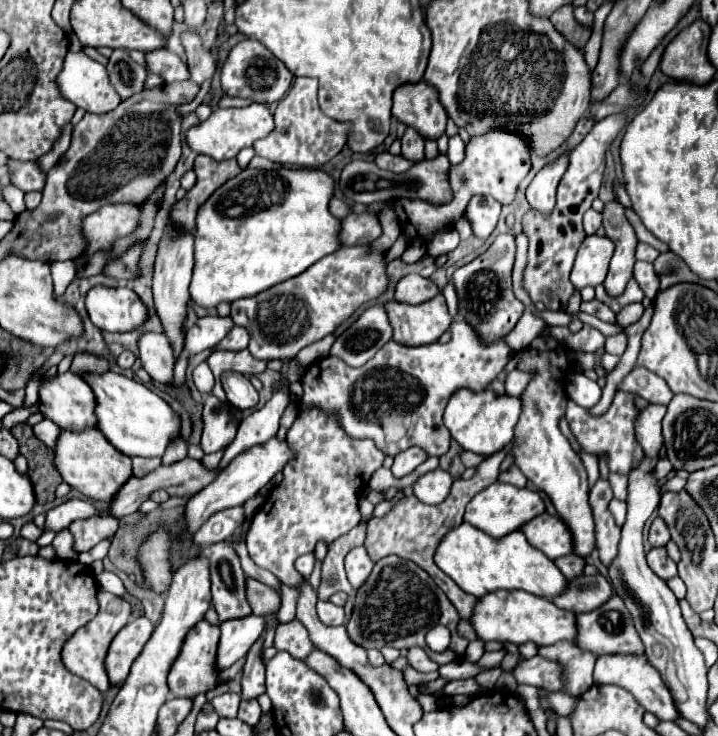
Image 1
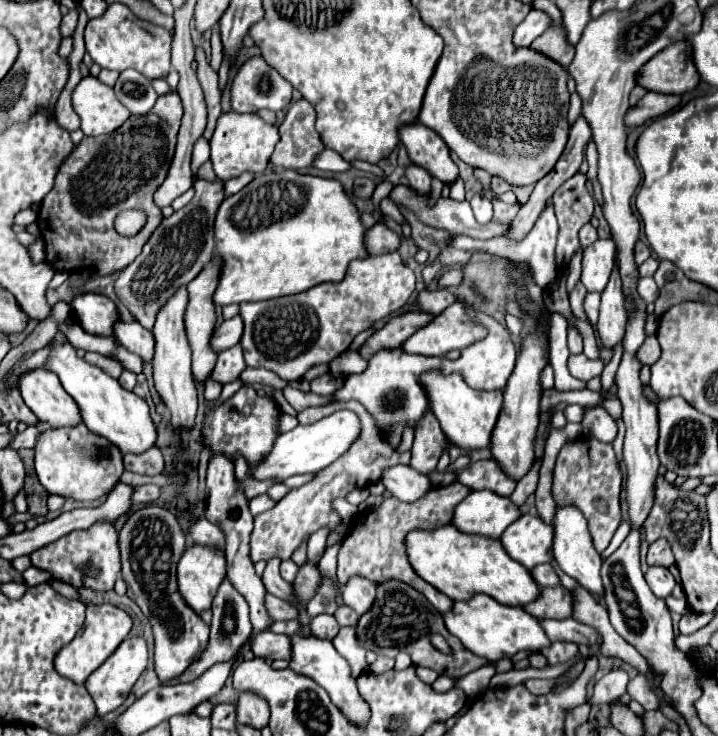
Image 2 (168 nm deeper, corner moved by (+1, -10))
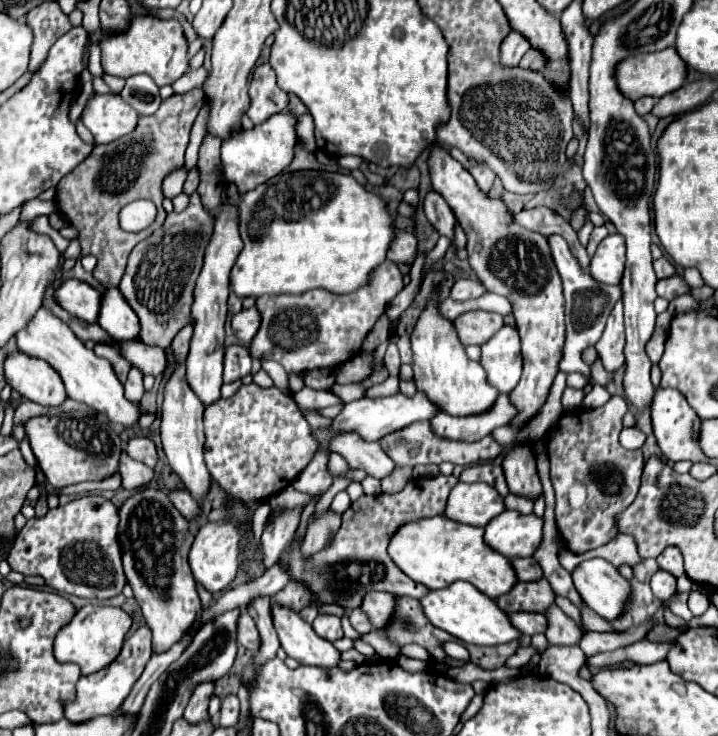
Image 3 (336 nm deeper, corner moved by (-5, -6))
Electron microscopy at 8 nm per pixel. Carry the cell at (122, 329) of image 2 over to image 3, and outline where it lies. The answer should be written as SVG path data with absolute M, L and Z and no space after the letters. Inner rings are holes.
M108 288L102 296L104 304L100 310L98 324L114 338L114 340L134 340L140 334L140 320L136 312L126 304L124 296L118 288Z

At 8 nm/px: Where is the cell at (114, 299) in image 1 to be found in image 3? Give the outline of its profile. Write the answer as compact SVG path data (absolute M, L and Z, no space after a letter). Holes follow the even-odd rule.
M70 278L56 290L56 300L72 316L90 324L98 322L102 308L102 292L98 292L90 284Z

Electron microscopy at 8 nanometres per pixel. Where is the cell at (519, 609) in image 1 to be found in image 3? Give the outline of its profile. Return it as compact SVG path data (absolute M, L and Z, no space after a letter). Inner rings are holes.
M454 582L450 588L432 590L428 596L420 598L420 604L434 626L450 632L462 642L476 646L498 646L522 638L522 632L510 622L508 614L498 606L498 602L494 602L490 596L484 596L468 582Z

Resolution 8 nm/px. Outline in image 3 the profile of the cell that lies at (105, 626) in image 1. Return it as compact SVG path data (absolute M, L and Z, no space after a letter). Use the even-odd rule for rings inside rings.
M88 604L80 608L68 628L62 628L54 640L54 656L58 662L74 662L80 666L82 674L88 676L92 672L102 670L108 666L122 648L122 642L132 626L130 614L126 614L122 608L114 606L98 606L98 604Z

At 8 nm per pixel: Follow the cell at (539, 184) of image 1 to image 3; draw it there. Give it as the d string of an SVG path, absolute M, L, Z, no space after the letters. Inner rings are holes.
M548 236L548 246L550 246L550 254L552 254L552 260L558 268L558 274L562 278L562 286L564 286L564 298L566 298L566 346L564 346L564 354L562 354L562 360L560 360L560 372L568 374L568 372L582 372L589 378L589 384L593 386L591 392L589 392L583 402L582 407L584 409L597 408L604 405L609 399L610 394L607 390L595 383L591 377L590 366L582 362L580 354L584 348L588 346L594 346L598 342L598 338L602 336L602 330L606 326L606 318L612 310L612 306L618 302L618 298L622 296L620 288L618 286L604 286L604 284L598 284L590 274L584 274L578 266L578 260L572 256L566 240L562 240L562 236Z

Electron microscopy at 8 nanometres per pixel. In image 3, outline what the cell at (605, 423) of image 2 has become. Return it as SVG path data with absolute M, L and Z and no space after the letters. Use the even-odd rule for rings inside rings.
M622 428L620 432L620 444L624 448L640 448L644 444L646 436L636 428Z

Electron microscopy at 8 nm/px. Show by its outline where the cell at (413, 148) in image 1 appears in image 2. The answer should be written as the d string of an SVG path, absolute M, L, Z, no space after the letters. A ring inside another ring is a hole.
M416 164L408 166L406 168L406 178L410 182L410 188L416 190L416 192L420 192L420 196L428 196L430 194L430 182L432 182L432 178L430 178L430 174L424 168L420 168Z

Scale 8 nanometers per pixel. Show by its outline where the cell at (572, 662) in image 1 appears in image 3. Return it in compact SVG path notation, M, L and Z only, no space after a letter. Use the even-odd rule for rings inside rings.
M556 604L546 616L550 616L550 632L546 632L546 638L552 646L578 646L582 632L574 620L570 620Z

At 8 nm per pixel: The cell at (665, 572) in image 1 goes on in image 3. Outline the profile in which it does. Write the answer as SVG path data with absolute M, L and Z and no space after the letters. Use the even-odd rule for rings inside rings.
M658 570L652 580L650 580L650 586L652 586L652 592L656 598L660 598L662 602L666 602L674 592L676 592L676 578L666 572L666 570Z

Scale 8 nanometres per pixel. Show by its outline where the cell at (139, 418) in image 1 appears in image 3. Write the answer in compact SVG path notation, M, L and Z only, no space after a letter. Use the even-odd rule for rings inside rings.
M40 308L38 314L30 320L30 324L16 334L16 340L18 340L20 350L26 356L36 356L36 358L46 360L62 376L66 392L72 400L82 402L94 408L96 412L104 414L110 424L120 424L126 430L138 426L138 420L142 416L140 406L136 402L126 400L124 386L118 380L114 368L108 364L108 360L98 358L92 350L88 350L84 342L78 340L76 334L62 320L50 314L50 310Z

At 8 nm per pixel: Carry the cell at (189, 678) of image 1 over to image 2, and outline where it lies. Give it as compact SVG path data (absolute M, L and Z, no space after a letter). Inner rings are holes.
M146 506L126 516L126 524L118 532L118 546L122 554L122 578L128 586L126 594L140 606L152 626L154 666L160 682L166 682L180 676L188 664L198 660L208 644L208 626L184 604L176 584L176 564L184 552L186 536L170 510Z

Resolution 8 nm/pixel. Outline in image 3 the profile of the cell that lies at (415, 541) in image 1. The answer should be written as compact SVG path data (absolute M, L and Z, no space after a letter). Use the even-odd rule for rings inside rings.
M436 476L436 478L422 478L412 480L402 492L398 494L378 494L378 496L362 496L342 514L342 528L338 536L334 536L332 544L318 552L312 558L302 558L300 546L290 544L286 556L282 554L280 562L290 564L290 576L294 580L302 580L310 586L316 594L316 604L334 602L342 608L358 608L362 604L364 592L382 590L394 596L426 596L430 592L420 582L414 582L406 576L394 560L388 556L388 544L392 536L398 532L402 524L420 518L432 518L444 514L448 494L458 484L456 476Z

